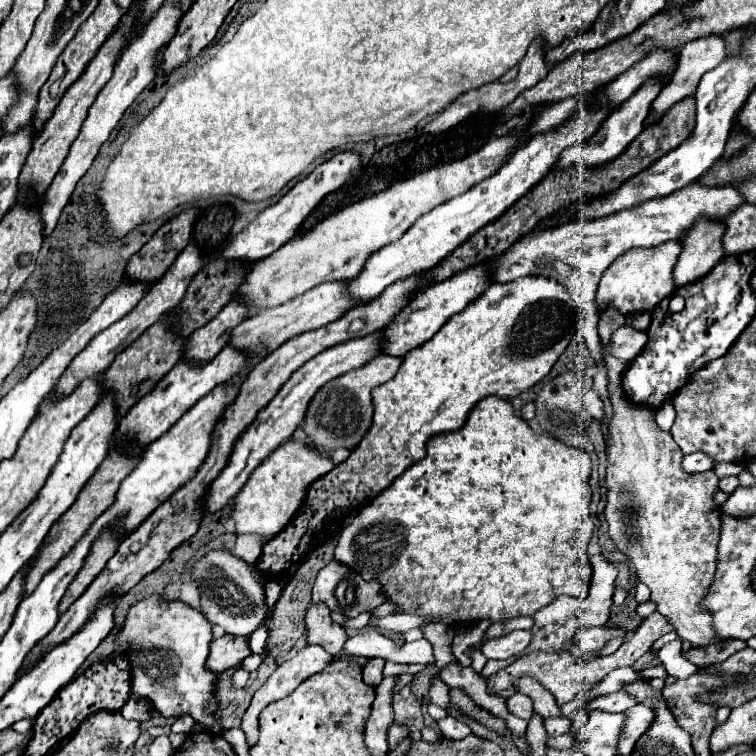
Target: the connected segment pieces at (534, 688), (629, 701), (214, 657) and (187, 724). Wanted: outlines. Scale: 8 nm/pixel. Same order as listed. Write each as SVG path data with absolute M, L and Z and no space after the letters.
M520 680L518 682L518 690L526 696L532 698L534 702L534 710L542 716L542 718L548 718L548 716L560 716L560 706L556 704L556 698L546 690L542 688L538 682L534 680Z
M614 692L614 694L608 694L608 696L600 696L600 698L594 698L586 704L586 710L588 714L594 712L594 710L604 710L604 712L624 712L628 708L632 708L636 704L636 700L632 696L628 696L626 692Z
M226 634L218 640L212 640L210 644L210 656L206 660L206 668L214 674L222 674L228 668L236 668L242 664L246 656L250 656L248 638L246 636L232 636Z
M186 714L183 716L180 716L176 722L172 725L171 731L173 733L184 733L188 734L194 725L194 719Z

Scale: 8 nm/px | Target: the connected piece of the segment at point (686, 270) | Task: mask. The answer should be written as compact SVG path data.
M698 220L682 240L682 252L674 268L674 284L684 286L704 278L722 258L724 224Z

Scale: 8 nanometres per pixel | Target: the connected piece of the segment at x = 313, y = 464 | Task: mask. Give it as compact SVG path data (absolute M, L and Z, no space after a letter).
M288 440L280 444L248 478L244 488L236 494L230 518L236 524L236 534L258 534L262 538L276 536L300 508L306 488L334 468L332 460L312 448Z

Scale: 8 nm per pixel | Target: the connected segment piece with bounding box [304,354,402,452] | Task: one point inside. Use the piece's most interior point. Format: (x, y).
(338, 416)

